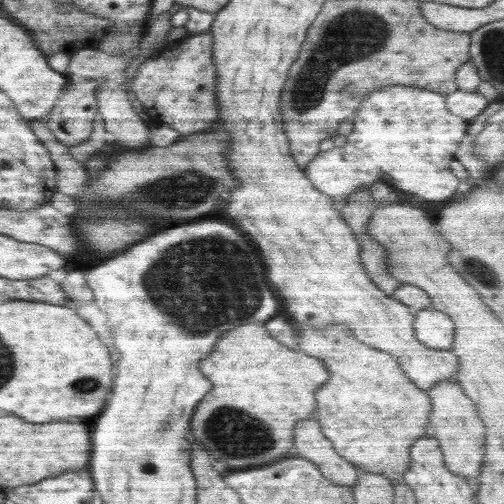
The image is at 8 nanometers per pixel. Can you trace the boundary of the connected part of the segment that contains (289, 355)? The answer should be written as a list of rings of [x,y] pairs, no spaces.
[[[262,324],[238,326],[226,332],[214,346],[208,358],[200,360],[200,372],[212,382],[212,390],[196,404],[192,414],[192,438],[202,442],[208,450],[214,450],[216,460],[226,462],[230,470],[252,468],[260,464],[284,458],[292,448],[292,428],[298,420],[308,418],[316,410],[314,390],[328,380],[324,364],[312,356],[294,352],[274,340]]]

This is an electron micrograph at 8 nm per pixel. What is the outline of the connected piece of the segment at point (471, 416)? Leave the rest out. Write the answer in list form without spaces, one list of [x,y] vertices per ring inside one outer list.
[[[450,380],[438,382],[434,388],[428,390],[428,396],[432,402],[430,422],[434,426],[434,436],[438,438],[444,452],[444,462],[448,470],[464,478],[474,478],[482,466],[484,456],[484,424],[476,414],[476,406],[468,396],[464,396],[462,388]]]

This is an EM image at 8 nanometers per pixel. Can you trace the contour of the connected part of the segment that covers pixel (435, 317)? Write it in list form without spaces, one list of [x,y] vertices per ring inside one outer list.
[[[434,308],[416,312],[413,322],[416,338],[436,350],[448,350],[454,342],[454,324],[443,312]]]

